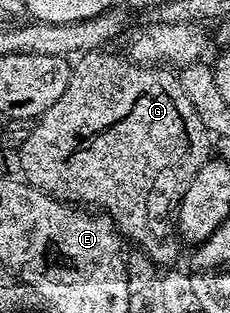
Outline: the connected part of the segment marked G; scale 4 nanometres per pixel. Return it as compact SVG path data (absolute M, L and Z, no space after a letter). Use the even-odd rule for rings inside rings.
M93 51L85 53L79 58L80 62L72 65L70 83L66 83L66 91L54 107L50 107L31 126L29 138L20 146L18 156L20 156L20 169L23 180L27 181L35 189L40 189L43 193L49 193L52 197L60 201L67 201L77 207L91 207L96 211L103 211L112 218L116 228L129 242L133 241L135 248L149 256L156 266L165 267L172 265L180 257L180 245L182 238L178 232L178 210L180 201L186 195L186 187L194 183L194 175L198 175L200 168L210 159L208 148L213 148L214 141L208 129L198 119L198 111L194 111L194 103L186 95L186 91L180 85L179 76L172 77L167 68L149 67L143 63L137 63L131 59L123 61L120 57L111 57L108 51Z

